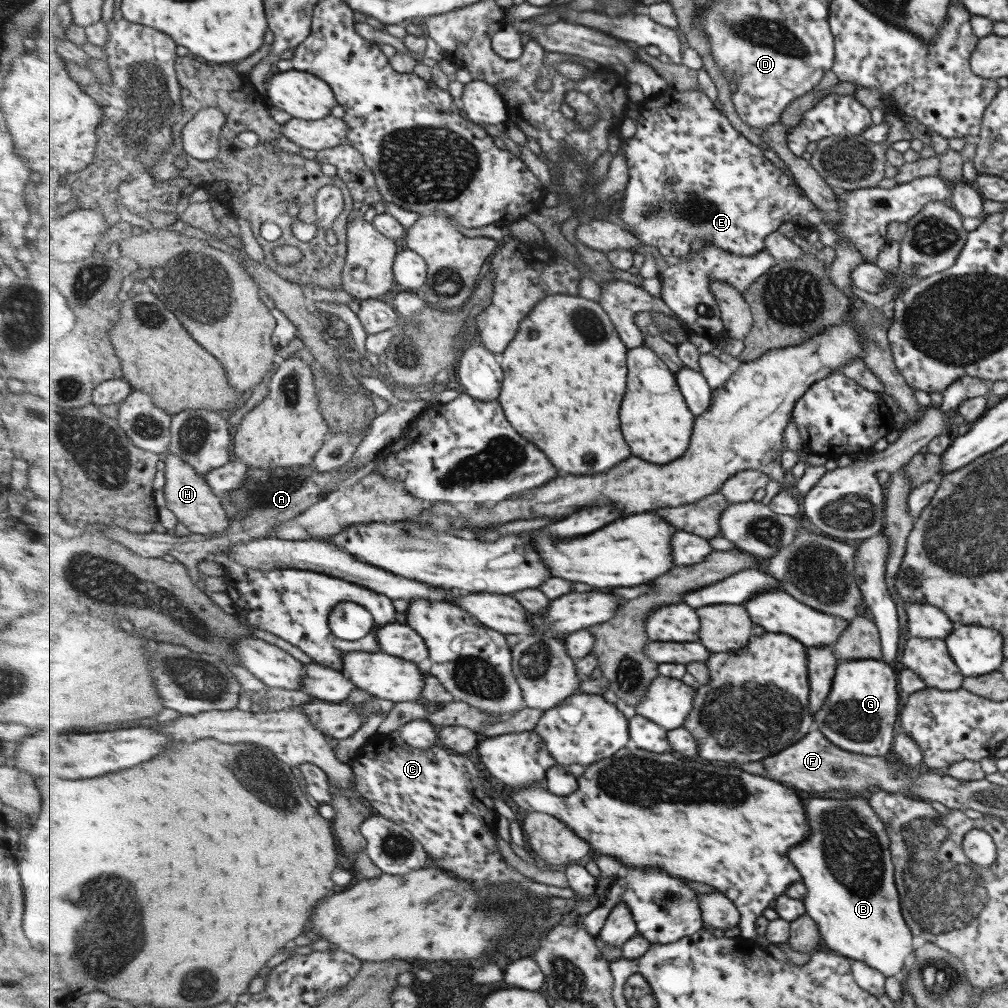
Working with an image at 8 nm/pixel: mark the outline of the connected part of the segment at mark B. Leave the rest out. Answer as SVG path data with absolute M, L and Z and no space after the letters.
M859 794L841 799L807 798L807 816L811 816L811 840L791 852L791 860L795 860L795 866L799 872L803 872L803 882L807 884L807 896L803 900L807 916L817 925L829 952L864 962L885 978L893 976L901 981L905 974L903 968L913 952L912 934L900 911L893 876L894 866L887 850L888 834L884 824L870 807L865 795Z

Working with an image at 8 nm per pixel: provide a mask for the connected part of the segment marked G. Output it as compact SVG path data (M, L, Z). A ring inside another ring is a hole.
M877 659L837 661L829 696L813 717L814 727L841 750L884 756L891 750L898 720L898 684L888 664Z

